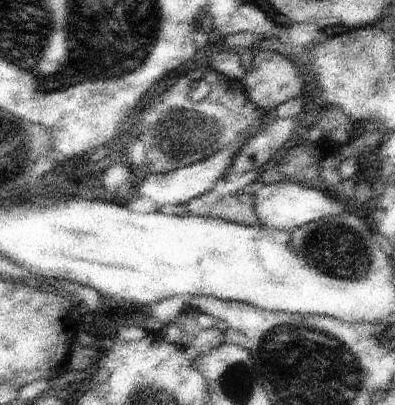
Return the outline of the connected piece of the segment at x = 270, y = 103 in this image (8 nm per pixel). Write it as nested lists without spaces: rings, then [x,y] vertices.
[[[255,48],[253,54],[252,66],[241,80],[249,95],[249,101],[257,103],[262,110],[269,112],[293,98],[303,98],[305,77],[302,76],[300,68],[295,63],[289,61],[284,55],[275,53],[275,50]]]

